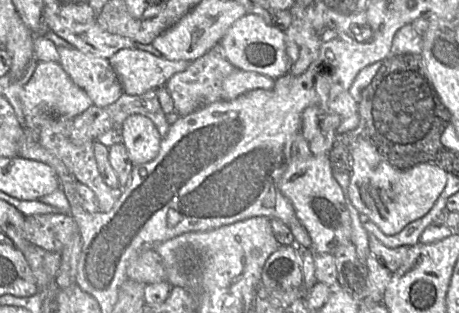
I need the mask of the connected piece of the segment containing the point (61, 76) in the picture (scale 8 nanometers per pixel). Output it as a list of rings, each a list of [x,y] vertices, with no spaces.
[[[38,61],[31,78],[23,86],[20,101],[25,117],[26,129],[38,128],[37,118],[42,115],[58,114],[74,118],[93,106],[93,102],[88,94],[72,81],[60,63],[54,61]]]

